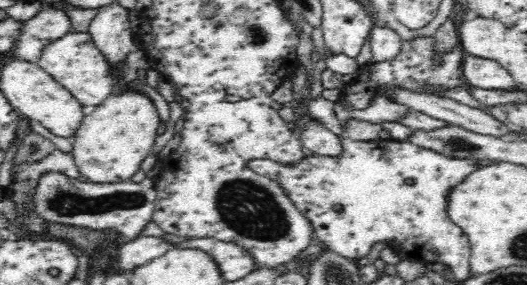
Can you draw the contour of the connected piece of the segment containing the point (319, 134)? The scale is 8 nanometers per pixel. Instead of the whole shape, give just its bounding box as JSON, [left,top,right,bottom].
[299,118,345,158]

